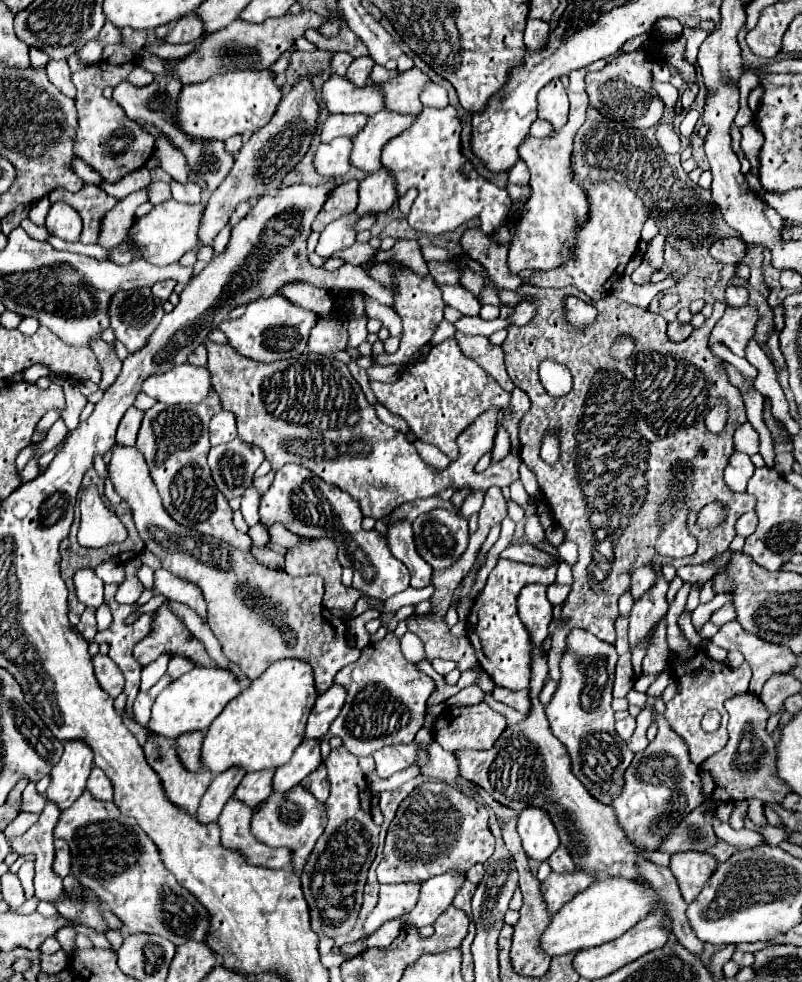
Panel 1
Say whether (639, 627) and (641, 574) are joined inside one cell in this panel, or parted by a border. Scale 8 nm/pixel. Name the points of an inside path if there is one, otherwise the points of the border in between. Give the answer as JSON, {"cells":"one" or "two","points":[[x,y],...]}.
{"cells":"two","points":[[635,601],[642,598],[656,584],[658,573],[655,569]]}

